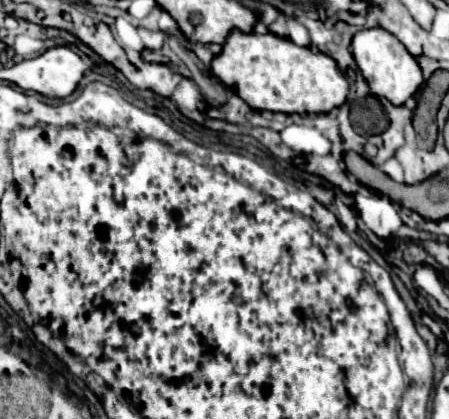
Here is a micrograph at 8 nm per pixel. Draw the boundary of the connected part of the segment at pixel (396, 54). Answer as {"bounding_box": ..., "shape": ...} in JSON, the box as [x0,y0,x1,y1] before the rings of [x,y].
{"bounding_box":[352,28,424,106],"shape":[[[384,28],[358,30],[352,38],[352,54],[354,54],[354,60],[356,60],[362,76],[366,78],[370,90],[376,96],[388,98],[396,106],[404,104],[424,84],[422,70],[420,70],[416,58],[406,50],[406,46],[394,34],[390,34]]]}

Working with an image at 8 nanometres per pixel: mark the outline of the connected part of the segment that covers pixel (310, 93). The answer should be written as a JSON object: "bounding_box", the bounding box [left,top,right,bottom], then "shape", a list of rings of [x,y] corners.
{"bounding_box":[212,30,348,114],"shape":[[[234,30],[222,52],[212,60],[212,72],[254,110],[284,114],[330,112],[346,102],[348,80],[332,58],[314,48],[296,46],[288,38],[268,34],[244,34]]]}

